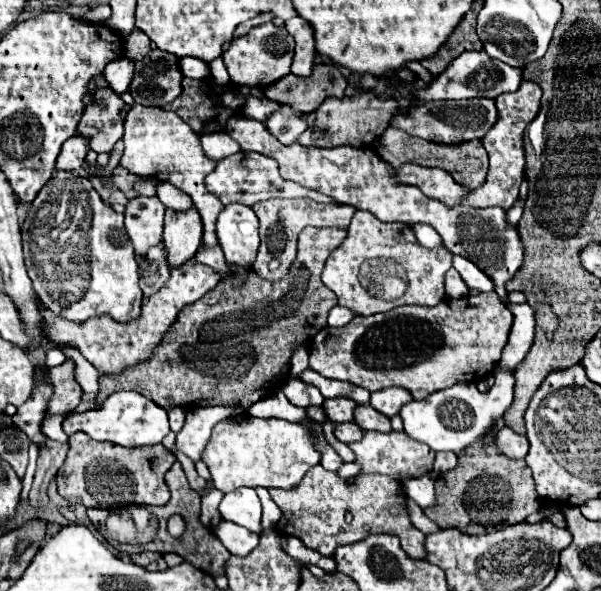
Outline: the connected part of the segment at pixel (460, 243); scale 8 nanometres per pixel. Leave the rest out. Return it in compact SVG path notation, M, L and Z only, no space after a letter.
M232 115L226 123L226 133L240 145L242 151L256 151L266 157L272 157L280 165L280 175L286 181L300 183L308 189L322 191L324 195L336 199L338 203L352 205L362 211L370 211L380 221L402 221L402 223L428 223L432 225L442 241L444 247L450 253L462 255L470 259L474 265L478 265L488 277L492 277L496 285L496 293L506 299L504 283L514 277L516 269L522 265L522 243L518 237L518 231L508 227L506 213L498 207L486 207L486 209L474 209L474 207L448 207L440 201L434 201L426 195L422 195L416 187L402 185L392 177L390 165L376 153L364 151L358 147L342 145L332 149L318 149L318 147L302 147L298 143L294 145L282 145L262 121Z

